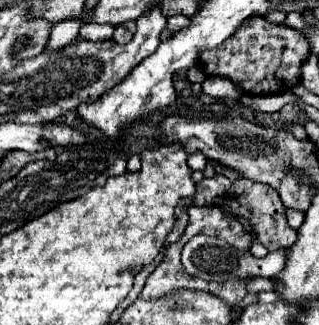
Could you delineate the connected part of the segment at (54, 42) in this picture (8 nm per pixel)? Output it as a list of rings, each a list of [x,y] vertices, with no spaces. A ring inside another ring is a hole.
[[[77,18],[55,24],[53,30],[51,30],[51,38],[49,38],[47,50],[61,50],[63,46],[75,42],[77,36],[79,36],[79,28],[81,26],[83,26],[83,22],[79,22]]]

